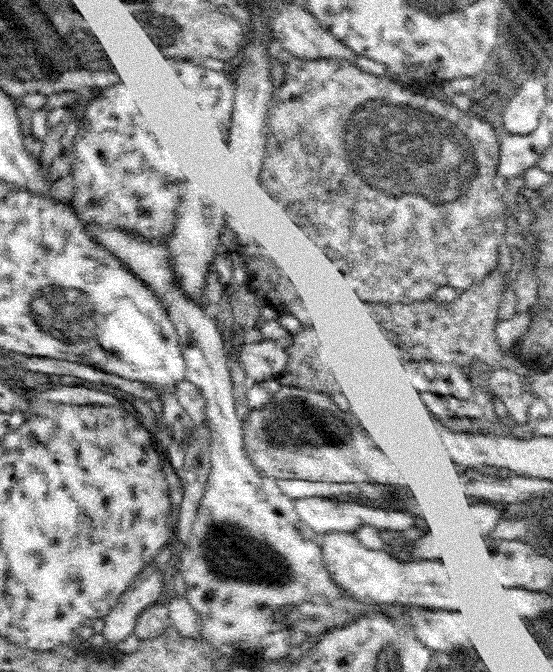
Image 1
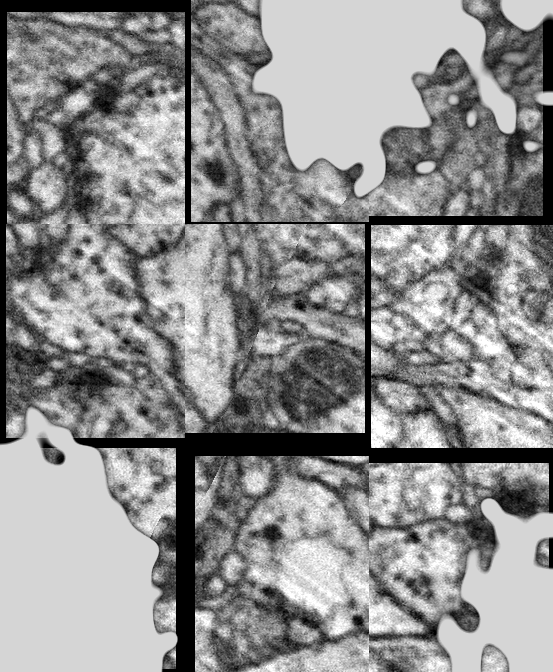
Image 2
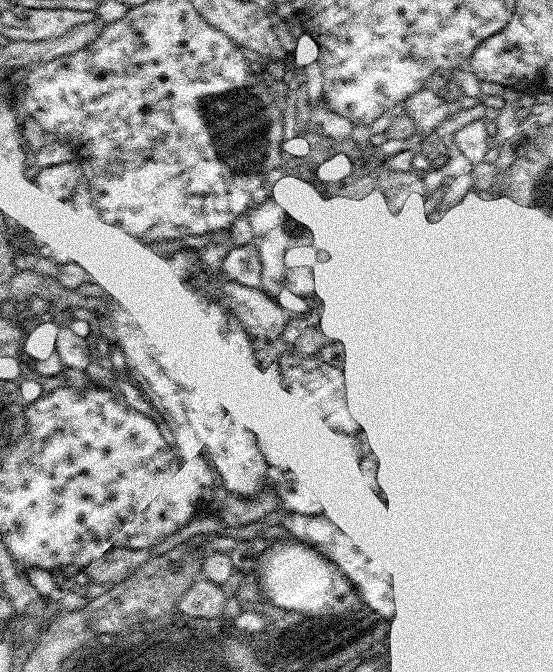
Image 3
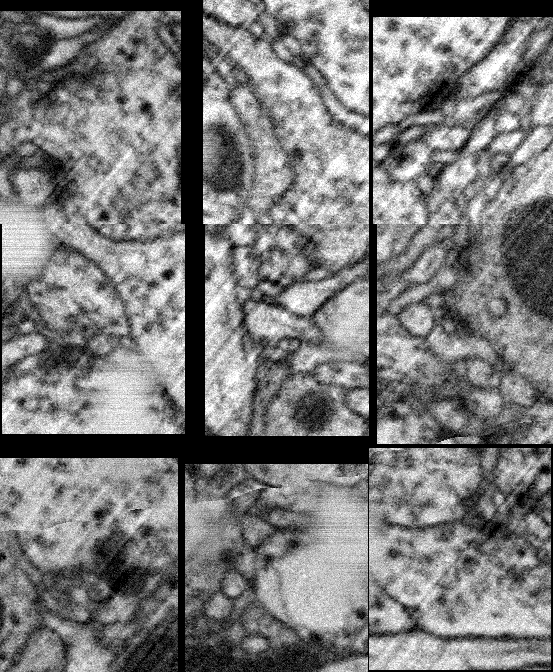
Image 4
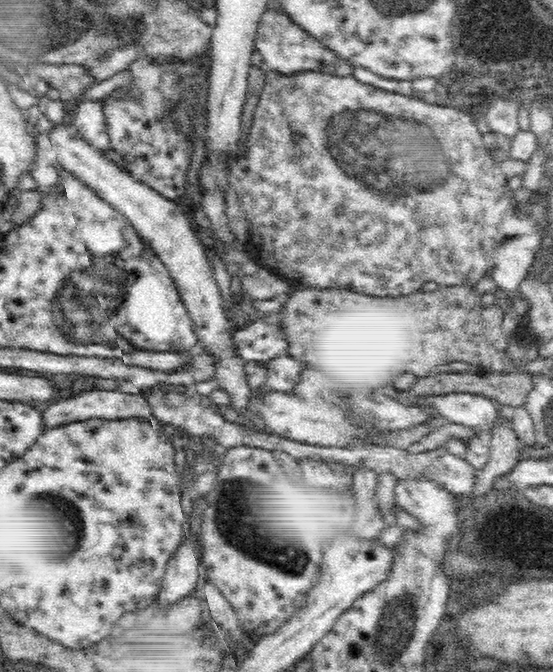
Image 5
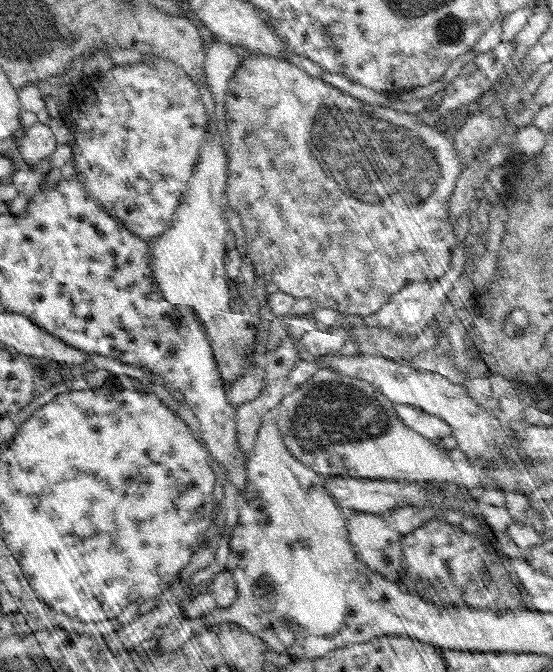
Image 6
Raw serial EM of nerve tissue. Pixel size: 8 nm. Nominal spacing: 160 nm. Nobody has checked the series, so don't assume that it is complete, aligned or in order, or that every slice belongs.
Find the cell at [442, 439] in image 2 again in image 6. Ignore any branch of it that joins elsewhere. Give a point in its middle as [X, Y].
[439, 495]

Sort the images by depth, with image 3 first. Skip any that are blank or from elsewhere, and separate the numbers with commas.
3, 4, 2, 6, 1, 5

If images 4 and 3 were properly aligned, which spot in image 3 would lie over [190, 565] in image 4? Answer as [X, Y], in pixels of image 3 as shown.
[170, 558]

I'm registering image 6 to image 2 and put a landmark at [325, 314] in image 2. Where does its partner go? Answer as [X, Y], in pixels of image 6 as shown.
[336, 351]

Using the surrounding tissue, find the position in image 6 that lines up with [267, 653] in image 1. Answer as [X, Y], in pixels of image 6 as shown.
[295, 648]

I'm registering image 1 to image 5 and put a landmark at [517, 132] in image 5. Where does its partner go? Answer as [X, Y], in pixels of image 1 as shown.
[541, 135]

